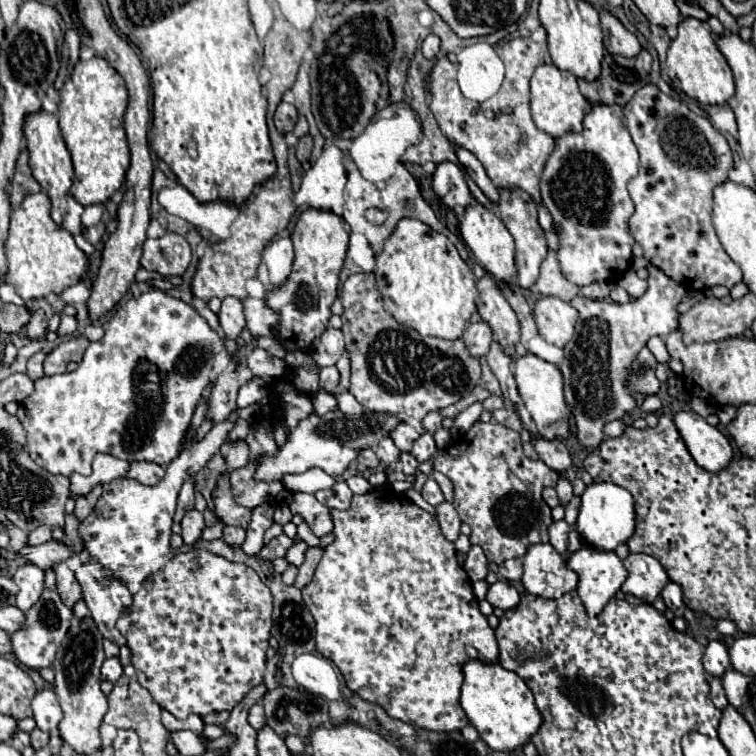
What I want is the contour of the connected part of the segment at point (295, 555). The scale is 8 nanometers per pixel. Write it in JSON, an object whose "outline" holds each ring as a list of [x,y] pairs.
{"outline":[[[298,539],[298,541],[294,541],[294,545],[286,551],[284,559],[288,561],[288,565],[300,567],[302,561],[304,561],[304,553],[306,553],[306,551],[308,551],[308,545],[306,545],[302,539]]]}

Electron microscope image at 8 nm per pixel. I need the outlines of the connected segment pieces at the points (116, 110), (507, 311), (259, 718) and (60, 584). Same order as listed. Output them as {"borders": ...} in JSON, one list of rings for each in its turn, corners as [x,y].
{"borders":[[[[98,55],[90,61],[78,61],[70,79],[60,89],[60,131],[74,163],[70,193],[84,207],[108,201],[124,183],[130,165],[130,151],[124,133],[126,105],[128,89],[124,79]]],[[[486,275],[476,281],[478,287],[478,313],[494,333],[494,341],[502,347],[508,357],[514,357],[516,343],[520,341],[520,325],[516,313],[508,305],[502,291]]],[[[260,703],[252,705],[250,711],[248,711],[248,721],[254,729],[260,729],[264,725],[264,707]]],[[[62,561],[62,563],[54,565],[54,573],[56,573],[56,591],[60,593],[64,605],[74,607],[74,603],[82,595],[82,589],[74,577],[74,571],[70,571],[68,565]]]]}

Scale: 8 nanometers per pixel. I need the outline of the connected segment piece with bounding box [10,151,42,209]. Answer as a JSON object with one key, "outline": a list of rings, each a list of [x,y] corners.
{"outline":[[[22,151],[18,161],[16,161],[16,173],[12,179],[12,193],[10,193],[12,209],[16,209],[24,201],[24,197],[28,197],[32,193],[40,193],[40,191],[42,191],[42,187],[32,177],[30,167],[28,167],[28,153]]]}

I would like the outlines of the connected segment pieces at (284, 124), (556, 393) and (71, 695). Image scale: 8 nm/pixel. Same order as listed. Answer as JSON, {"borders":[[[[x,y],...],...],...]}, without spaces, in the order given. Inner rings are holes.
{"borders":[[[[282,101],[282,103],[278,105],[278,109],[276,109],[276,115],[274,115],[274,125],[276,125],[276,129],[278,129],[282,135],[284,135],[284,133],[290,133],[290,131],[294,129],[296,121],[298,121],[298,109],[296,109],[294,105]]],[[[524,355],[524,357],[518,357],[514,359],[514,365],[516,365],[516,383],[518,383],[518,391],[520,391],[520,397],[526,405],[526,409],[530,411],[536,427],[538,427],[538,433],[552,441],[552,439],[568,439],[570,437],[570,423],[568,423],[568,405],[564,401],[564,381],[562,381],[562,373],[548,361],[542,361],[540,357],[536,355]],[[558,421],[566,421],[566,425],[556,425]]],[[[88,615],[84,619],[74,619],[72,627],[62,641],[54,671],[56,671],[56,695],[64,711],[64,719],[60,721],[60,737],[68,743],[76,753],[90,755],[100,751],[100,723],[106,715],[106,695],[100,691],[100,667],[104,663],[104,649],[102,649],[102,633],[94,625],[94,619]]]]}

